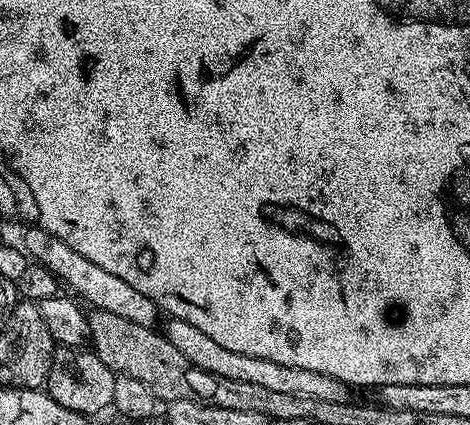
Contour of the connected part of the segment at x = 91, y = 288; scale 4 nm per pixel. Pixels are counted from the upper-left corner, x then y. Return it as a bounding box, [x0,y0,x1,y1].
[23,226,159,328]

